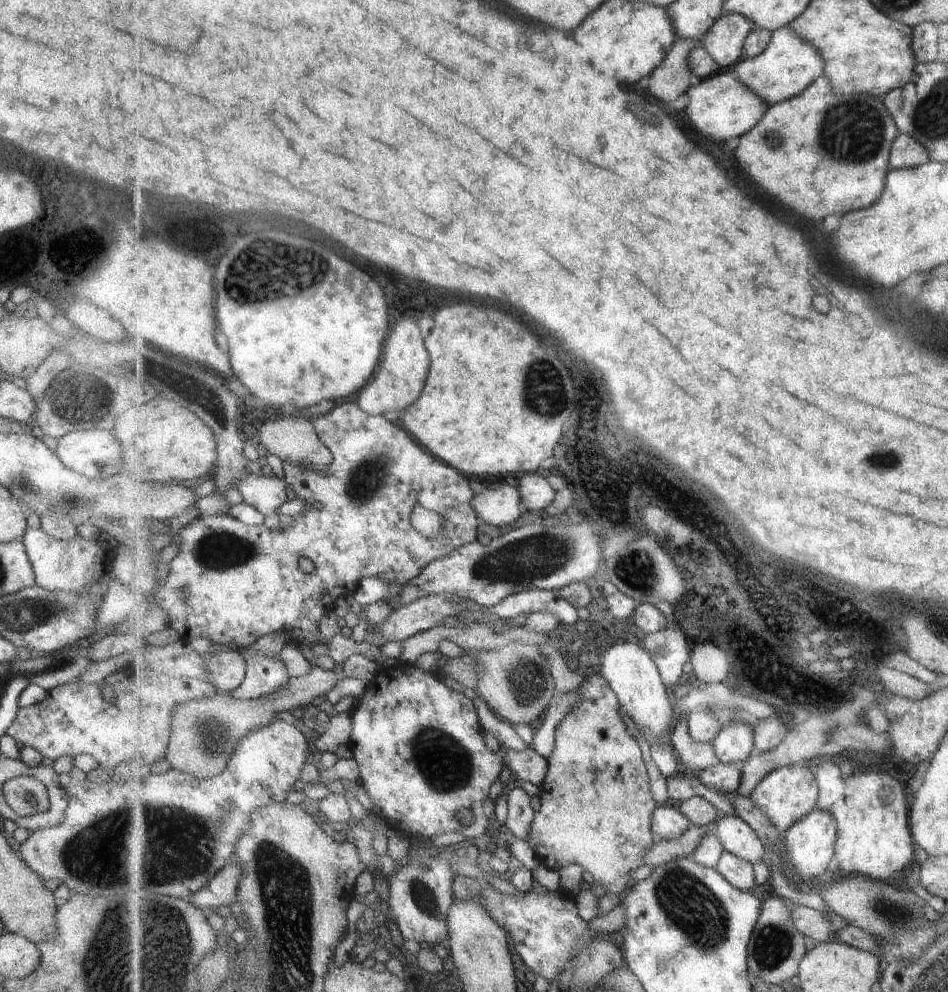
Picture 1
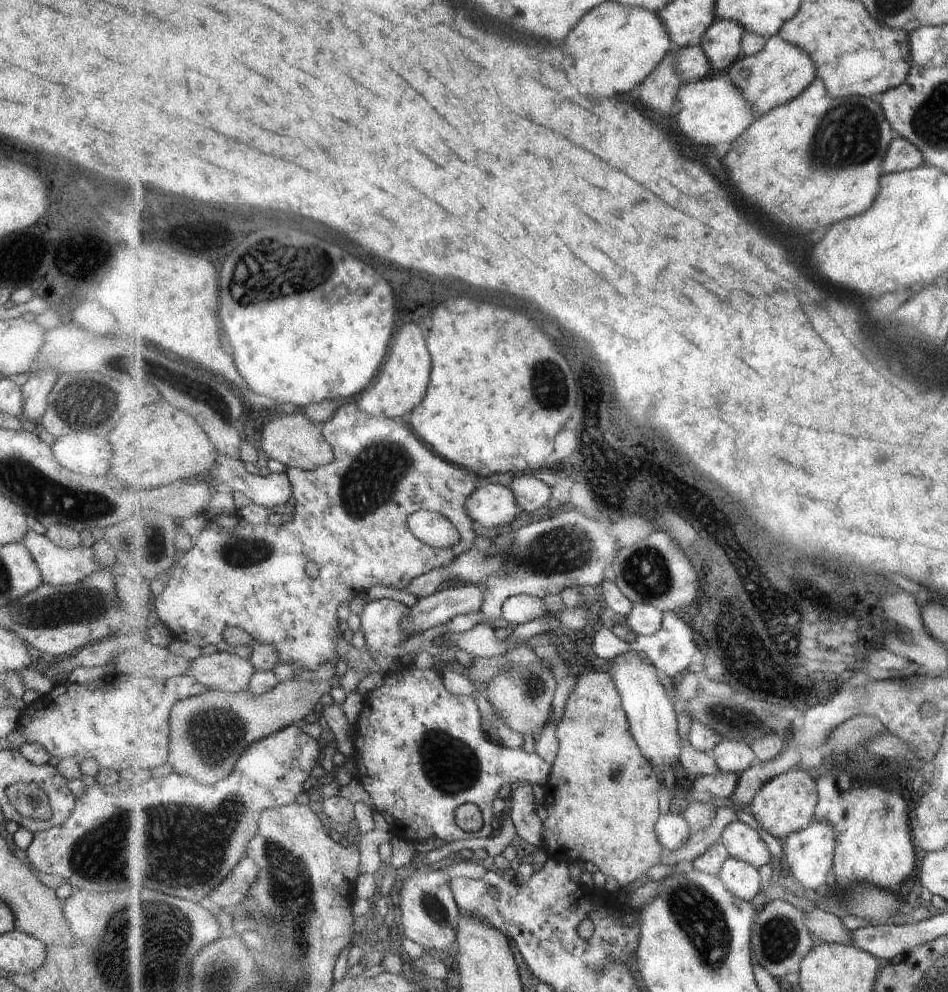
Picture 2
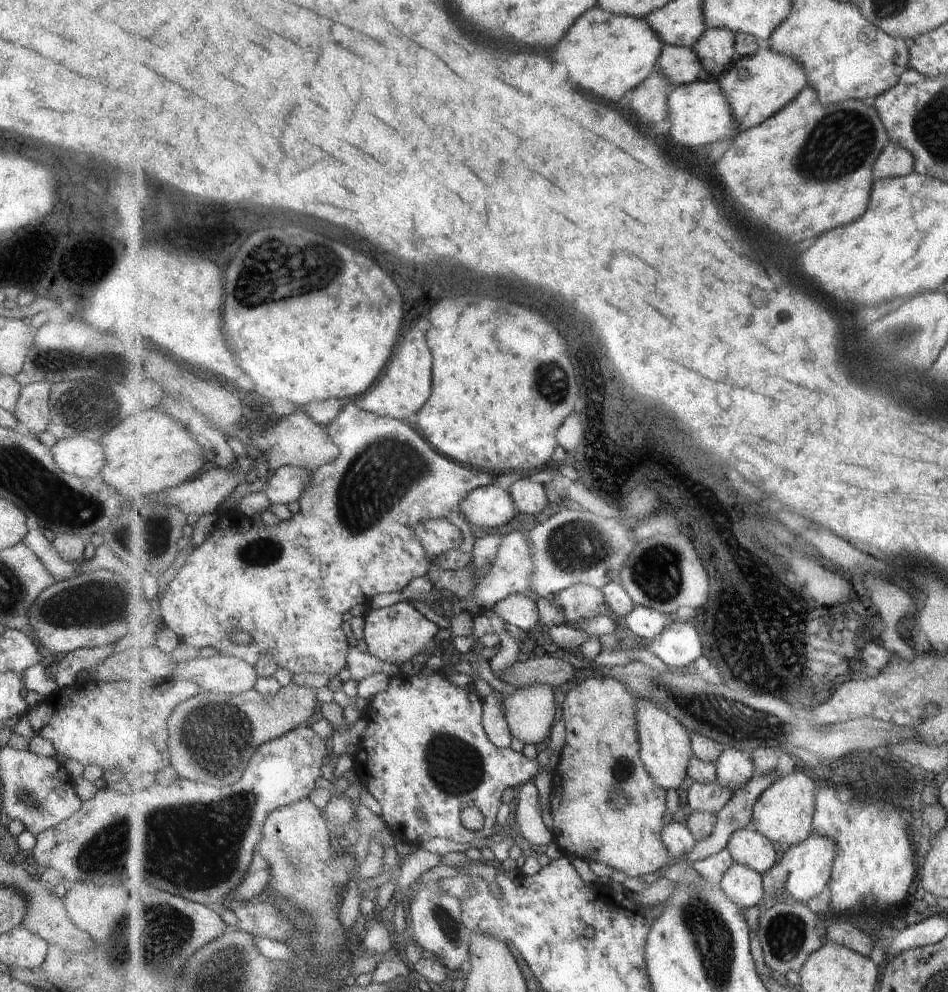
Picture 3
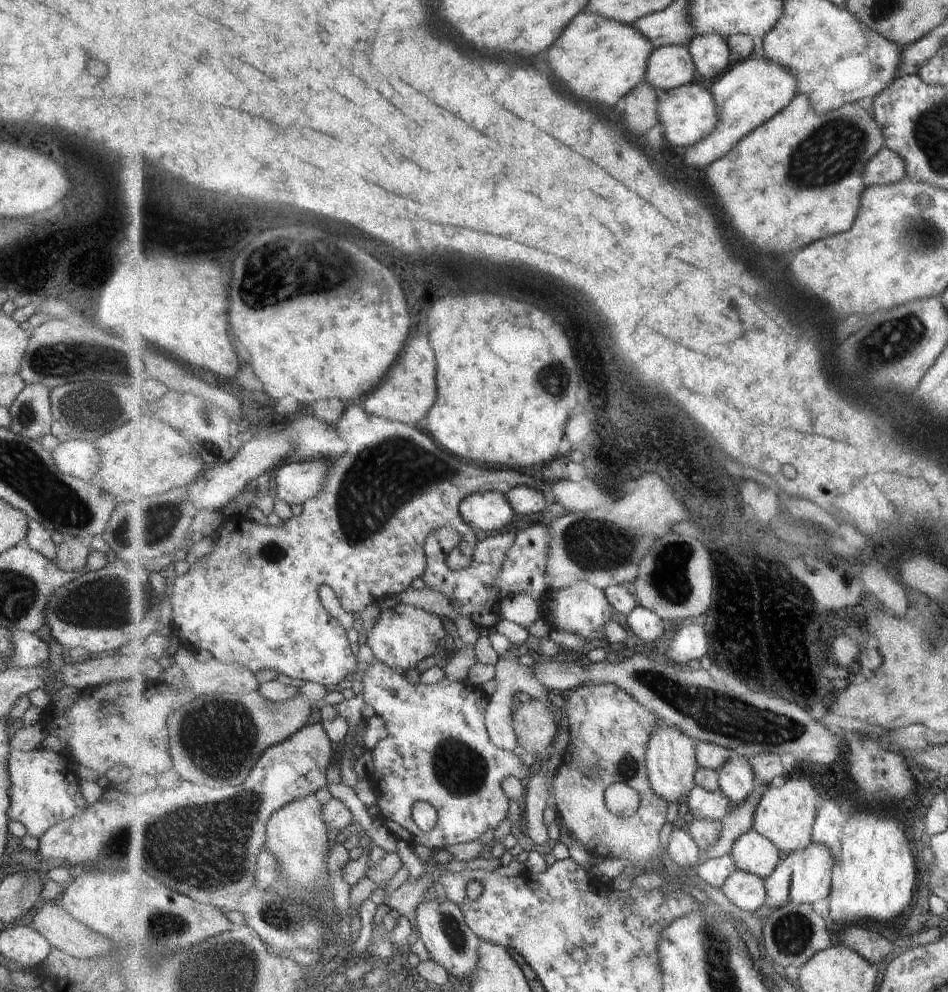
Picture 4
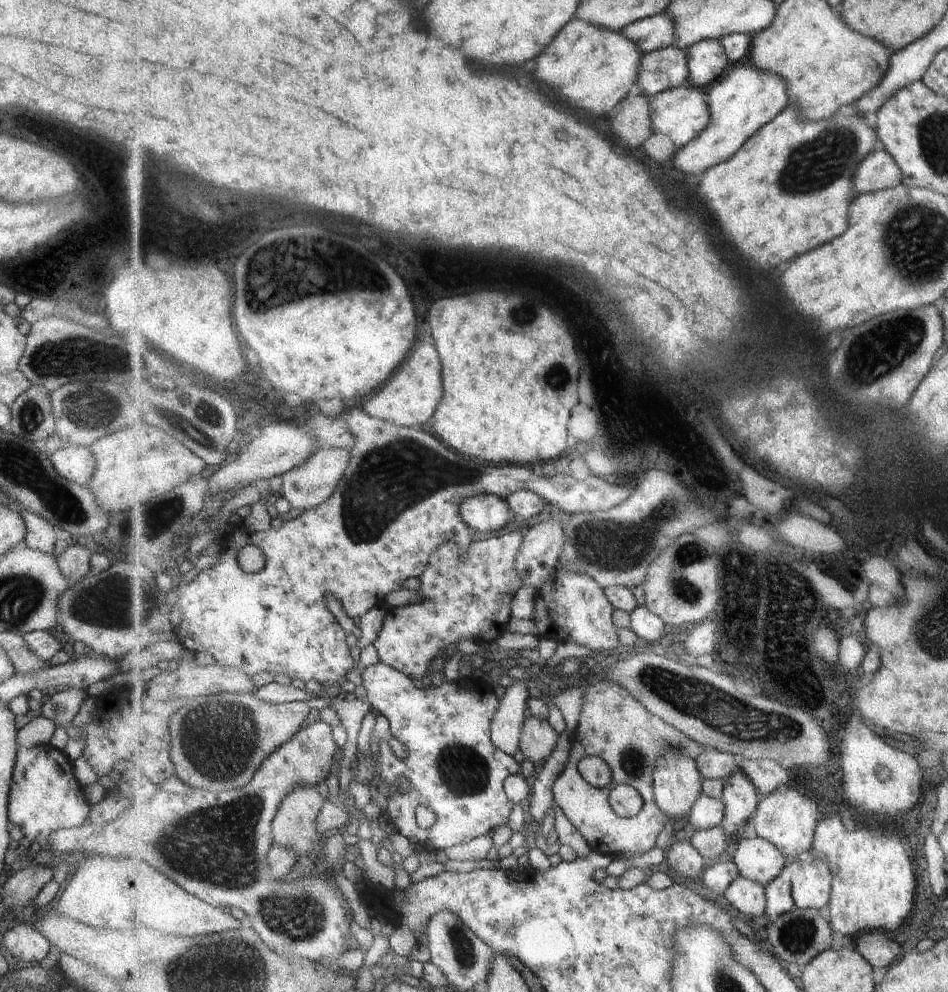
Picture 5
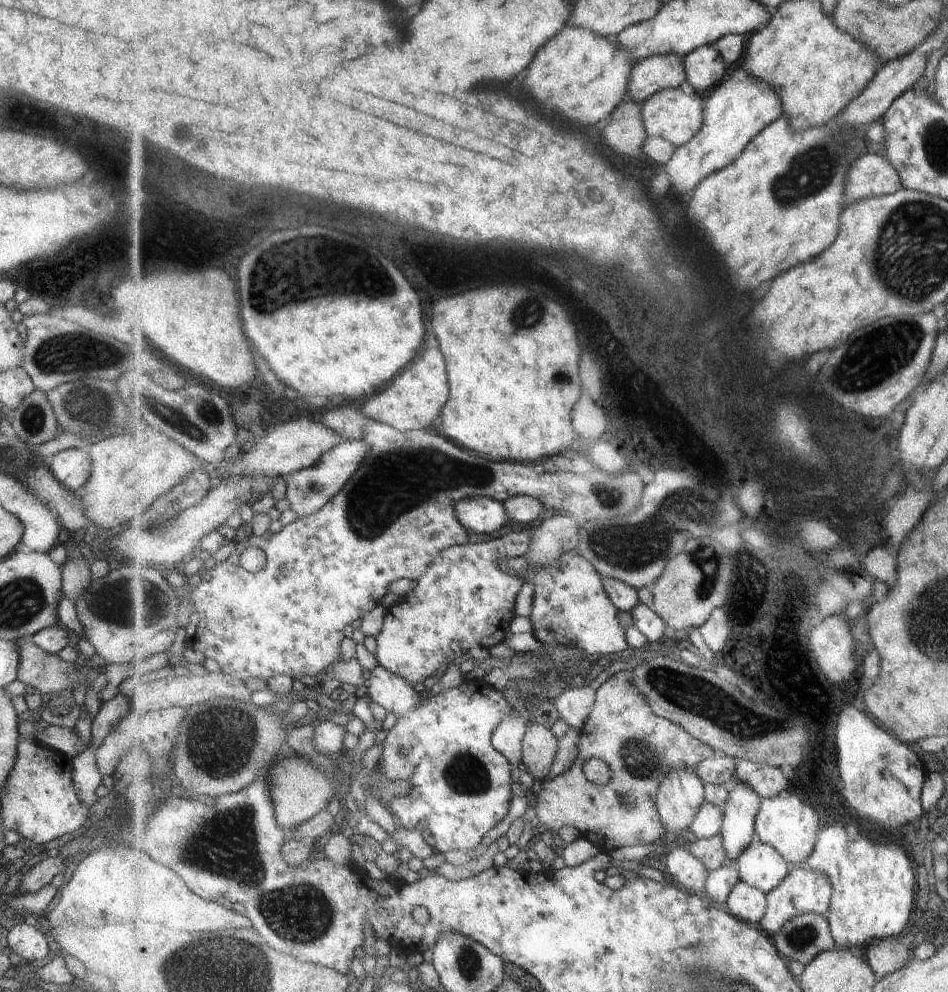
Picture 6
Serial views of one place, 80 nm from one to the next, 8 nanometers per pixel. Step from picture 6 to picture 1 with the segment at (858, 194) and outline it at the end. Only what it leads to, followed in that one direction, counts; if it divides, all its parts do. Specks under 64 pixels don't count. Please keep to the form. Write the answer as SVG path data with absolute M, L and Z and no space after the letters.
M899 135L892 148L890 168L906 169L921 166L929 160L926 148L920 141L909 135Z

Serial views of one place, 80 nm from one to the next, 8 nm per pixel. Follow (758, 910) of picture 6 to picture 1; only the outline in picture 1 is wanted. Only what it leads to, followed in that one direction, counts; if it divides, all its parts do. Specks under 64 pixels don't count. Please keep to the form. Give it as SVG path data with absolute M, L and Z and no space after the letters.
M725 851L716 869L739 890L751 891L755 888L754 864L744 858Z

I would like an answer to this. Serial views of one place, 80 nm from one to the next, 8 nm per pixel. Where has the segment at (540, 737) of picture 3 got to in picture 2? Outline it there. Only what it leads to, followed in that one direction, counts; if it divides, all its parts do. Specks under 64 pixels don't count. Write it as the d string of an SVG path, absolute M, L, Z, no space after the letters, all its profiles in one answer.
M525 644L510 646L505 656L512 660L510 674L494 678L488 684L483 685L484 697L502 723L521 736L529 733L536 739L549 724L552 716L551 704L555 696L555 676L544 666L543 660L535 654L535 651Z

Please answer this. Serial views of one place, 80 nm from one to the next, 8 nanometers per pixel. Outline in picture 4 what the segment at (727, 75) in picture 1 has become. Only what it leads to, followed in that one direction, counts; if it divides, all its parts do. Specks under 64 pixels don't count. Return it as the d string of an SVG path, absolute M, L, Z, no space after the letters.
M695 81L676 89L659 92L658 121L664 126L664 133L668 142L675 146L690 147L701 139L706 139L718 127L721 113L711 92L710 83L700 84Z

